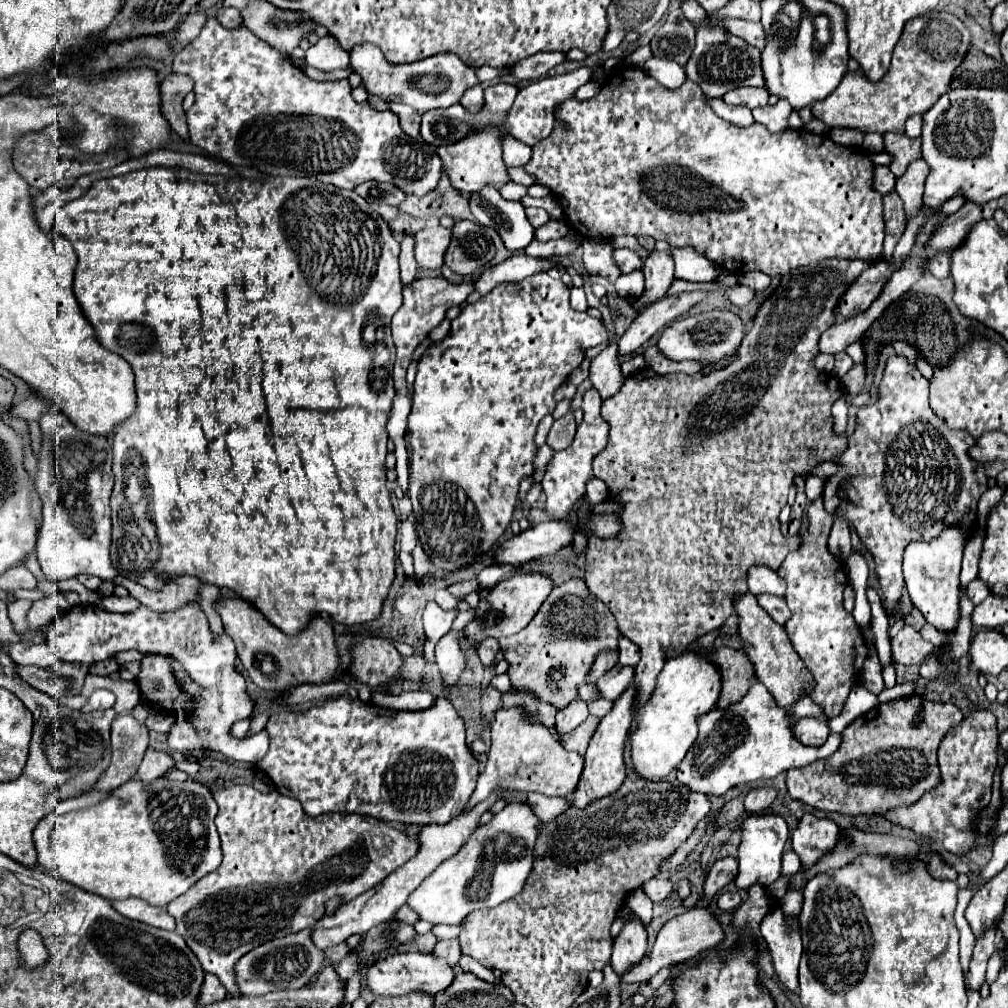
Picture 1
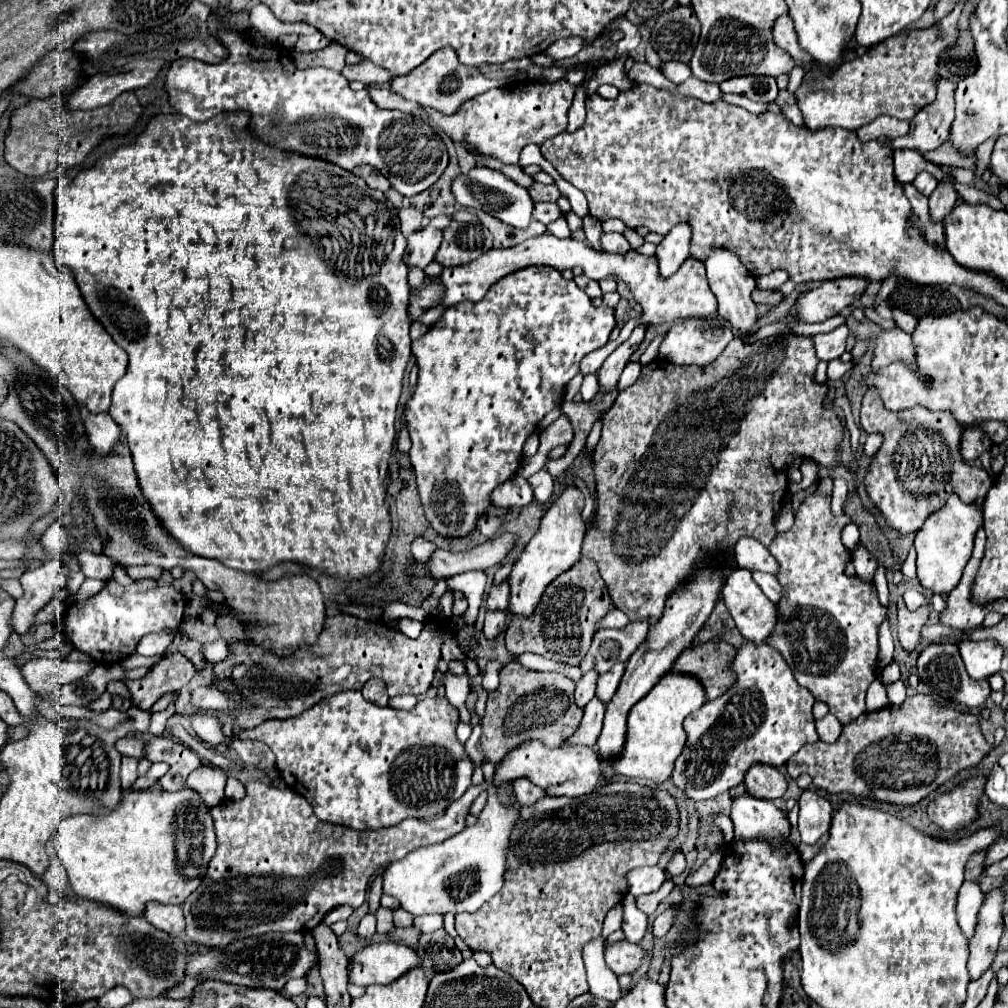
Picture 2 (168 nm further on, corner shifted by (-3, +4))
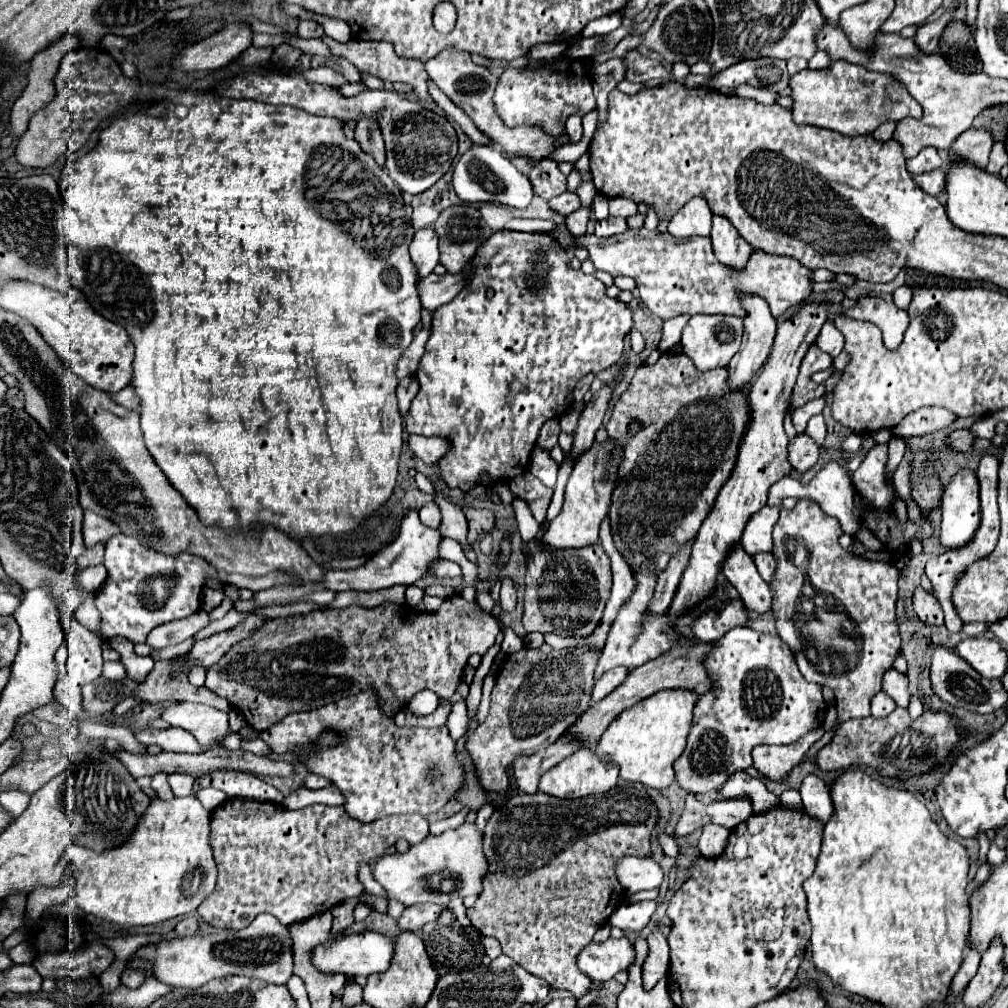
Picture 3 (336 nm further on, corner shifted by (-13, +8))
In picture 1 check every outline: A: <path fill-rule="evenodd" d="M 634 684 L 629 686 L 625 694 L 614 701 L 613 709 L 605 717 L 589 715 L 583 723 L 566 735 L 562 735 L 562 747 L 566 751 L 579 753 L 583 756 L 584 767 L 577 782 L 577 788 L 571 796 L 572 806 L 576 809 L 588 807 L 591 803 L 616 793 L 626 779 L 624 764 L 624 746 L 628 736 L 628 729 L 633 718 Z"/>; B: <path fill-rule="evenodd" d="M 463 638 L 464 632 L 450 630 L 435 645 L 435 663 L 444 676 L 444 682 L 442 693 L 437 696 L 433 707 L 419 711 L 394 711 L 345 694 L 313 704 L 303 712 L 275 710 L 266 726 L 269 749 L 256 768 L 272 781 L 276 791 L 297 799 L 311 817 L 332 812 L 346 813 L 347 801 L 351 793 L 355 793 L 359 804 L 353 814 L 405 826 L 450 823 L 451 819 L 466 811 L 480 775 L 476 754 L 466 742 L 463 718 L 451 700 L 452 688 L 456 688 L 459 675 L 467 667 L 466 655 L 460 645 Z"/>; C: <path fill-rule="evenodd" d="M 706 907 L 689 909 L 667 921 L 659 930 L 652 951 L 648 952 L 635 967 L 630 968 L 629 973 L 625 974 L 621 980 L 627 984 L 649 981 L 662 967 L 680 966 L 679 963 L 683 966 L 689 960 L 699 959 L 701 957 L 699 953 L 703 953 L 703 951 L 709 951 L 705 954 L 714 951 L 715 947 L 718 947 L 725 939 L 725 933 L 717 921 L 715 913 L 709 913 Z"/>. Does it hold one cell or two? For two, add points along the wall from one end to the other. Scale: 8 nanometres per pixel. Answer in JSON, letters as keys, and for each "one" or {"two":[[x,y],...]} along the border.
{"A":{"two":[[601,718],[590,737],[583,756]]},"B":"one","C":"one"}

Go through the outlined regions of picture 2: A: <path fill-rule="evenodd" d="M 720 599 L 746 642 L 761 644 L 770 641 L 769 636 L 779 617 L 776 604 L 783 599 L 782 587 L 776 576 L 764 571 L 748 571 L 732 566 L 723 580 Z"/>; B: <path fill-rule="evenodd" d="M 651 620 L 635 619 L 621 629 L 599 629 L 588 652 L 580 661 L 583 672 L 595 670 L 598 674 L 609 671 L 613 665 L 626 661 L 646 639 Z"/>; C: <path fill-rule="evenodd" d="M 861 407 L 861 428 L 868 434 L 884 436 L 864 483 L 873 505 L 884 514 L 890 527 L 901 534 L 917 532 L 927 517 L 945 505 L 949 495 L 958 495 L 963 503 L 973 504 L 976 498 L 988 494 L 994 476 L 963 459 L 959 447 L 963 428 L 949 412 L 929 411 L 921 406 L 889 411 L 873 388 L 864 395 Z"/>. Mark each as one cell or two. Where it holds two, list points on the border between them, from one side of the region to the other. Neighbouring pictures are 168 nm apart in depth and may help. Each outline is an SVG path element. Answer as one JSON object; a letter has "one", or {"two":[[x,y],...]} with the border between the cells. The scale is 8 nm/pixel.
{"A":{"two":[[751,571],[751,576],[756,585],[775,604]]},"B":"one","C":"one"}

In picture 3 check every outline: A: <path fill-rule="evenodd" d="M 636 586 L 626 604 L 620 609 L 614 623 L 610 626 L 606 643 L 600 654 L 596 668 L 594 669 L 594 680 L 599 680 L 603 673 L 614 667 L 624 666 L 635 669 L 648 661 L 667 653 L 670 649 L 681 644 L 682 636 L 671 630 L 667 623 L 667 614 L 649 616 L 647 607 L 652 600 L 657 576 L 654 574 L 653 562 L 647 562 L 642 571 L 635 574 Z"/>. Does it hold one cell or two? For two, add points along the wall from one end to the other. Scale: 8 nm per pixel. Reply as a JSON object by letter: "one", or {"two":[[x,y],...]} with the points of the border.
{"A":"one"}

